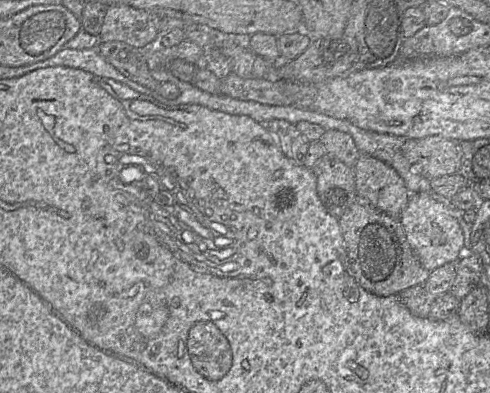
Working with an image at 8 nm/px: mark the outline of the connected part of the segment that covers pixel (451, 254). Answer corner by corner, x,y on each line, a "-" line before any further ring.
426,192
411,193
400,222
414,254
430,272
446,263
456,263
465,252
464,235
457,219

